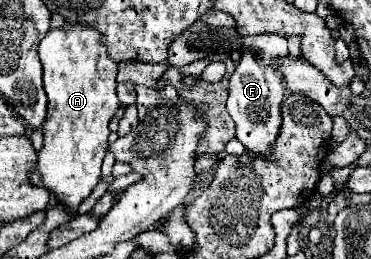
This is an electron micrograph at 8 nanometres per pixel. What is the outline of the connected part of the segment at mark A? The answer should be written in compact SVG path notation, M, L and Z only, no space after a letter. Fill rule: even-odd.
M65 24L61 30L49 30L39 44L39 56L47 92L47 118L43 122L43 148L37 152L37 166L29 172L29 182L47 188L75 218L79 204L101 180L109 120L121 106L115 94L117 64L109 60L107 46L101 46L101 34L89 30L89 26Z

